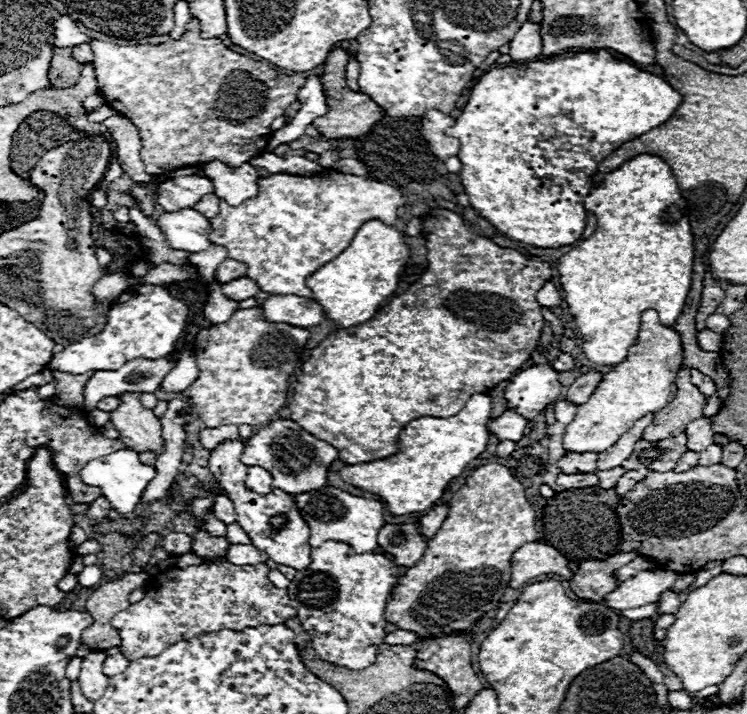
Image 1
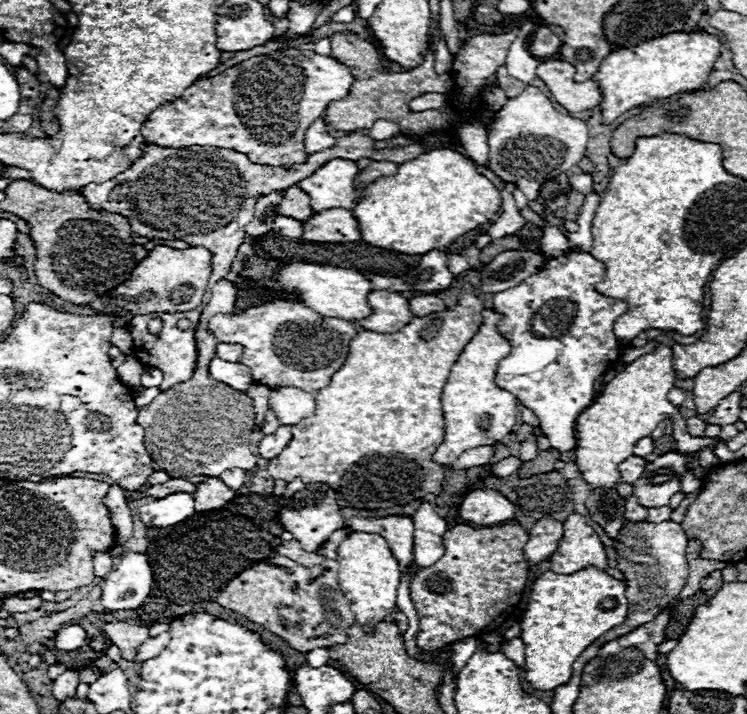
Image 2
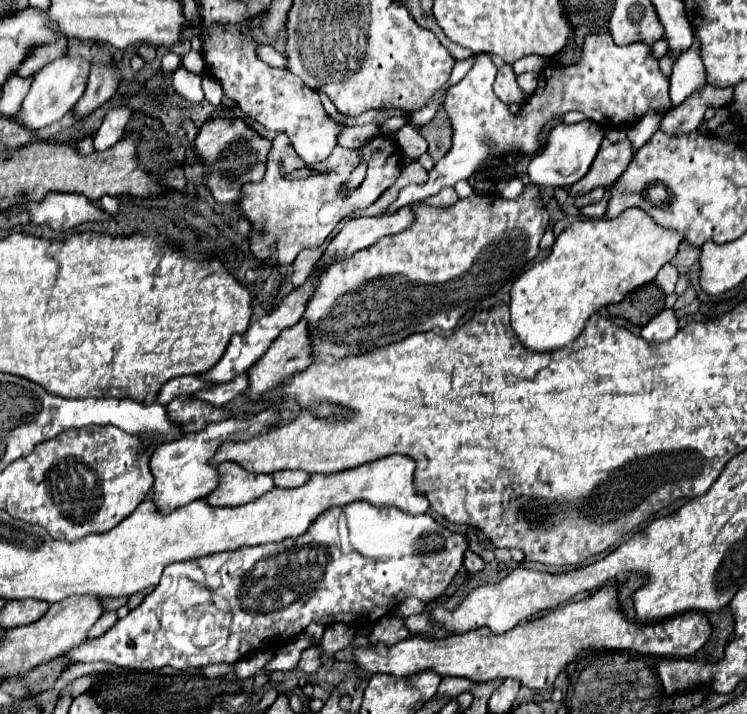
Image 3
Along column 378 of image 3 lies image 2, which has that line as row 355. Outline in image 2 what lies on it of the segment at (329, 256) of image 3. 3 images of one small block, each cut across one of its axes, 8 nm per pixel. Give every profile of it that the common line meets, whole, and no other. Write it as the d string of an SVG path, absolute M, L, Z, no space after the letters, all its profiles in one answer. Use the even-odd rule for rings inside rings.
M218 344L216 348L216 356L228 362L238 362L240 354L242 354L242 346L238 344Z

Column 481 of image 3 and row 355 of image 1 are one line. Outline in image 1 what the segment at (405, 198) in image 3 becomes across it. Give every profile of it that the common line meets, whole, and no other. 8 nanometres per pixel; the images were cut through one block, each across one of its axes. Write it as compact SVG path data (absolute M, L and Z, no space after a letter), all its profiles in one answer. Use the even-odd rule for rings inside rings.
M136 284L118 298L124 300L110 308L106 328L98 336L66 346L64 352L54 354L48 366L54 370L84 374L88 370L116 370L134 358L158 360L174 352L174 346L182 336L188 318L188 306L184 302L172 298L164 286L154 284Z

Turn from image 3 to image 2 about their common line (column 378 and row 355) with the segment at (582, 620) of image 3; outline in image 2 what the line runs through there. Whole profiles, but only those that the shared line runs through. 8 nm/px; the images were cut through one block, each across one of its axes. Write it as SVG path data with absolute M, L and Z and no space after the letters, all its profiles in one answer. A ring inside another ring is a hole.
M660 344L654 352L644 354L634 364L626 366L606 384L604 392L584 412L580 412L576 420L578 448L574 450L574 456L584 482L596 488L614 488L616 480L620 480L618 464L632 456L636 442L650 436L662 418L671 418L675 428L686 428L686 420L679 408L672 406L666 398L674 388L674 382L676 372L672 368L672 348Z

